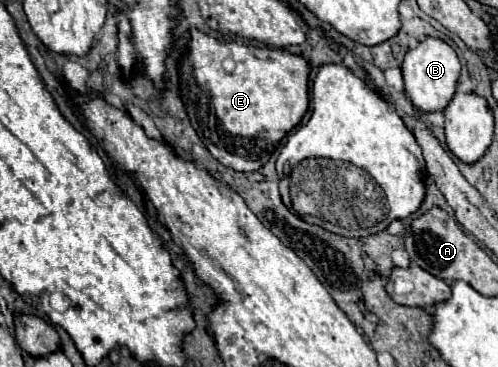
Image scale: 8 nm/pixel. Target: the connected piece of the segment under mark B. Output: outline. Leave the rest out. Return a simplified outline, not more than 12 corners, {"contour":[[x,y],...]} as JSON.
{"contour":[[445,41],[407,51],[405,93],[421,113],[443,111],[461,63]]}

